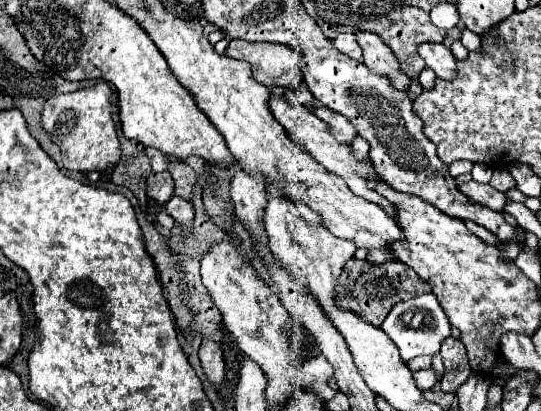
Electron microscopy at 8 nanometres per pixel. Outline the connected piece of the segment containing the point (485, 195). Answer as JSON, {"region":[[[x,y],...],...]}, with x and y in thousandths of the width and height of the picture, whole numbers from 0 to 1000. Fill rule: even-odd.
{"region":[[[865,440],[858,450],[847,455],[861,479],[869,479],[872,489],[902,504],[902,509],[913,509],[913,513],[932,513],[932,499],[935,499],[935,474],[917,465],[913,455],[906,450],[887,450],[880,440]]]}

